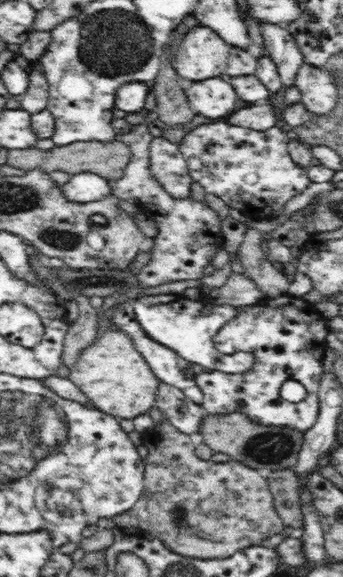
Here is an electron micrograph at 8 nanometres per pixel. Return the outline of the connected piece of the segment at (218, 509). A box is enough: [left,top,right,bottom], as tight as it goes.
[111,418,284,560]

